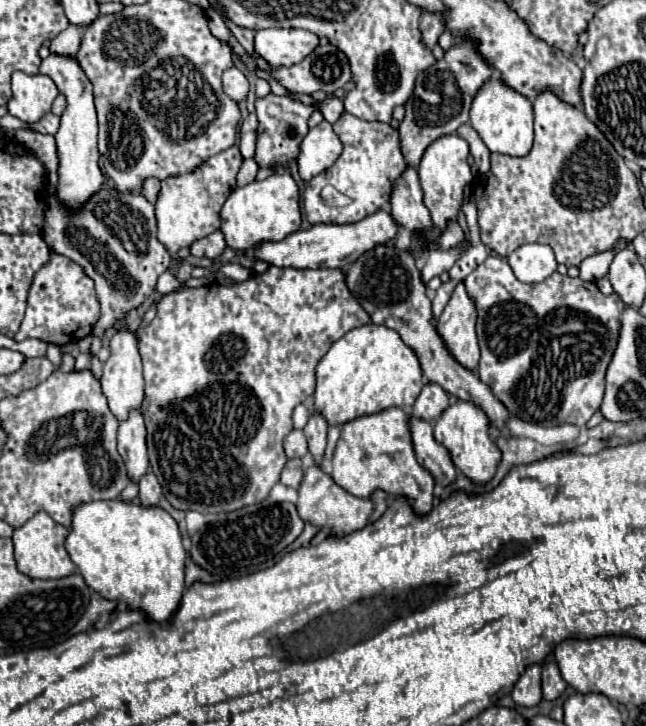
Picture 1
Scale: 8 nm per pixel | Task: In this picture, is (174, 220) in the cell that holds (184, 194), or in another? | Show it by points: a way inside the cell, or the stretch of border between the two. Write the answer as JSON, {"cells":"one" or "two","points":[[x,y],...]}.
{"cells":"one","points":[[184,210]]}

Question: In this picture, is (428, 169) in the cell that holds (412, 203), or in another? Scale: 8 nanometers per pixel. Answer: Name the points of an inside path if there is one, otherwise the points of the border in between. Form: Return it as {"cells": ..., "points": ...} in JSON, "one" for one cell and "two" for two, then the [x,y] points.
{"cells":"two","points":[[417,168],[423,191],[423,202],[430,210],[431,222],[433,223],[433,229],[428,231],[425,236]]}

